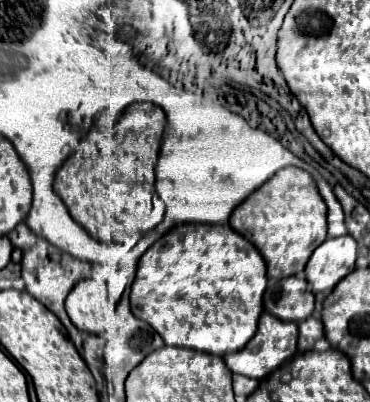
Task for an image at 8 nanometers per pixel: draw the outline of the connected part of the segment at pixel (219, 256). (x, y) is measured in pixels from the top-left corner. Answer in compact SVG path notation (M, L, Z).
M182 223L164 233L140 257L130 291L132 313L146 321L166 345L212 355L238 351L258 329L266 263L258 249L230 225Z

